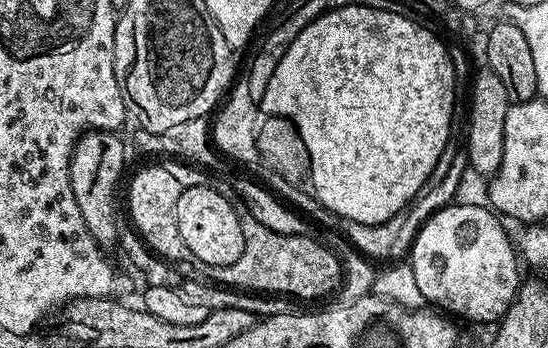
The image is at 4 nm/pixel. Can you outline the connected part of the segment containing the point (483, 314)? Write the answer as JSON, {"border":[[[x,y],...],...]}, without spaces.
{"border":[[[459,203],[448,204],[424,222],[415,239],[415,245],[411,247],[409,263],[417,277],[417,286],[421,286],[421,294],[428,305],[447,314],[456,312],[467,320],[498,322],[509,310],[515,300],[515,293],[519,290],[521,260],[507,235],[504,221],[490,207]]]}

